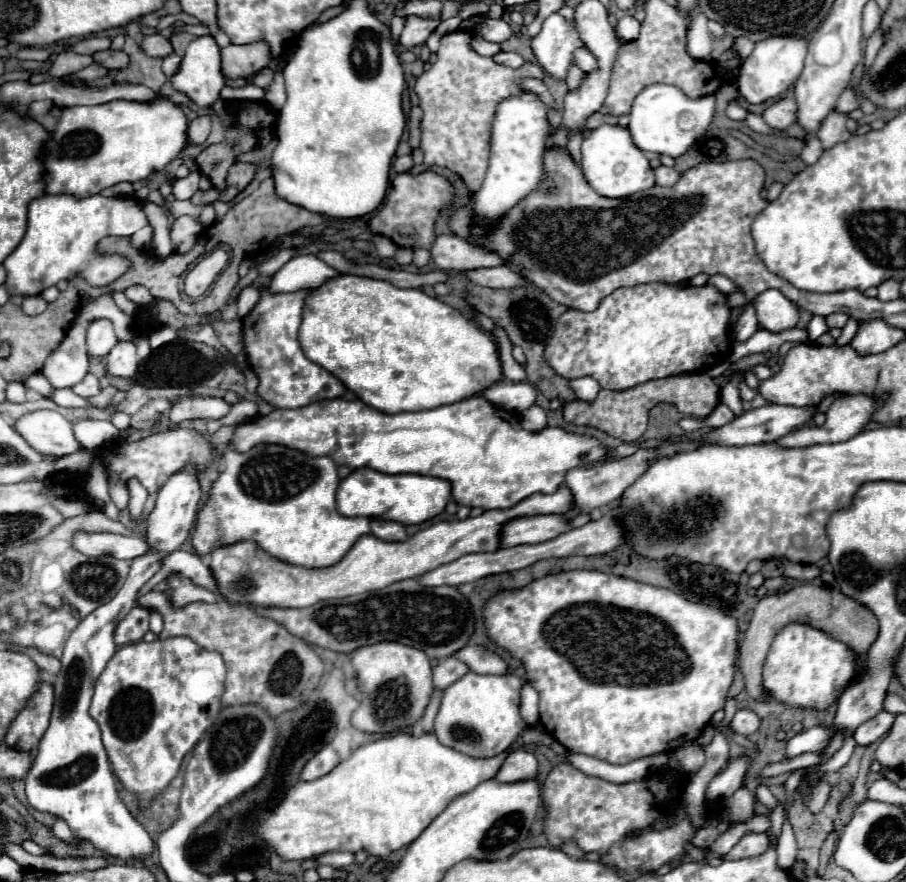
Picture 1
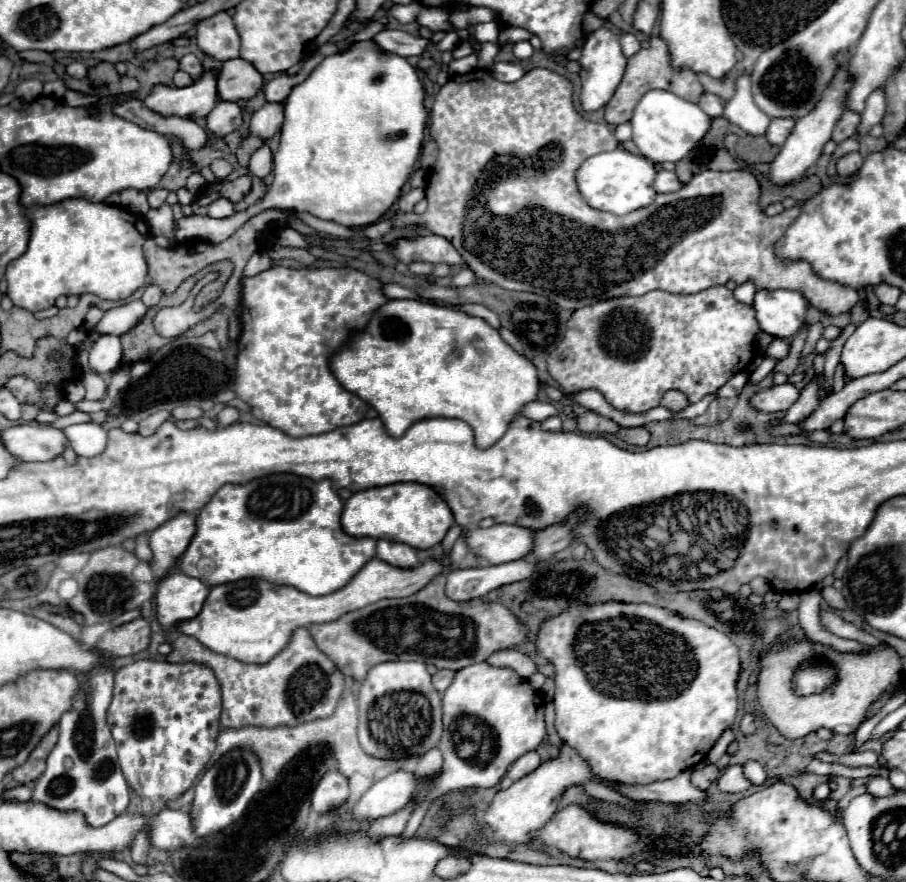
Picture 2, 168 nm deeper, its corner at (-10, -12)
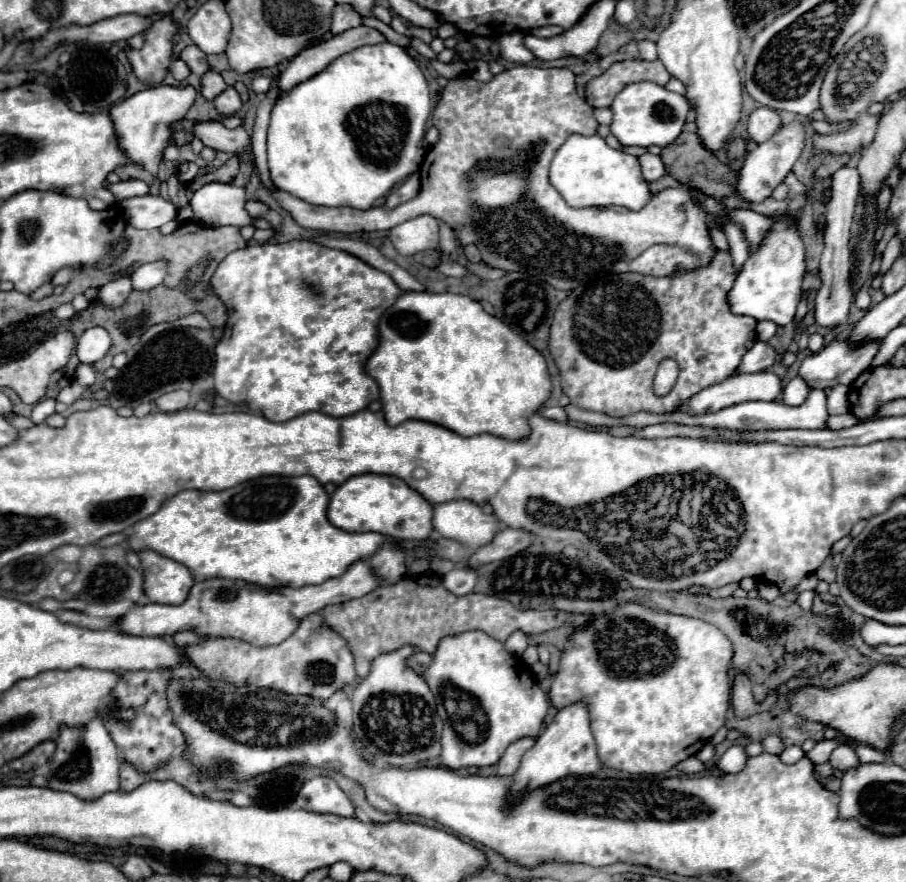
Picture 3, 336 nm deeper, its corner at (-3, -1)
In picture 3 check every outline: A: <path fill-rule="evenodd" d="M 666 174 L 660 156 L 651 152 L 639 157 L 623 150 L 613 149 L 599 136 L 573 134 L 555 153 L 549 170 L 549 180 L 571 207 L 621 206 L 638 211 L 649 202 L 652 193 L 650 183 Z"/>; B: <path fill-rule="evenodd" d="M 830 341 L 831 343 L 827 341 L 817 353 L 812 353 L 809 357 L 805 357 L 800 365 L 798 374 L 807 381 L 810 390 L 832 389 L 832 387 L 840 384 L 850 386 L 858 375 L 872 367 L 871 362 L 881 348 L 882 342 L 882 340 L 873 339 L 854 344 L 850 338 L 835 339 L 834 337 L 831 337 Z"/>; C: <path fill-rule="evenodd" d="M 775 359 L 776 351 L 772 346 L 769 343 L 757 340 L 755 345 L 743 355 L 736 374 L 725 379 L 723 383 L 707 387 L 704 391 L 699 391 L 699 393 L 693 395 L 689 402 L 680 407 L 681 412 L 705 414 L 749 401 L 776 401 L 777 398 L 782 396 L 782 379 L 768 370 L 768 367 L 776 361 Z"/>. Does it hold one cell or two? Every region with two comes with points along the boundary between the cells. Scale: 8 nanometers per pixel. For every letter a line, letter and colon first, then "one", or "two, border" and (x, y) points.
A: two, border (638, 157), (642, 176), (649, 183)
B: one
C: two, border (767, 370), (752, 372), (737, 373)

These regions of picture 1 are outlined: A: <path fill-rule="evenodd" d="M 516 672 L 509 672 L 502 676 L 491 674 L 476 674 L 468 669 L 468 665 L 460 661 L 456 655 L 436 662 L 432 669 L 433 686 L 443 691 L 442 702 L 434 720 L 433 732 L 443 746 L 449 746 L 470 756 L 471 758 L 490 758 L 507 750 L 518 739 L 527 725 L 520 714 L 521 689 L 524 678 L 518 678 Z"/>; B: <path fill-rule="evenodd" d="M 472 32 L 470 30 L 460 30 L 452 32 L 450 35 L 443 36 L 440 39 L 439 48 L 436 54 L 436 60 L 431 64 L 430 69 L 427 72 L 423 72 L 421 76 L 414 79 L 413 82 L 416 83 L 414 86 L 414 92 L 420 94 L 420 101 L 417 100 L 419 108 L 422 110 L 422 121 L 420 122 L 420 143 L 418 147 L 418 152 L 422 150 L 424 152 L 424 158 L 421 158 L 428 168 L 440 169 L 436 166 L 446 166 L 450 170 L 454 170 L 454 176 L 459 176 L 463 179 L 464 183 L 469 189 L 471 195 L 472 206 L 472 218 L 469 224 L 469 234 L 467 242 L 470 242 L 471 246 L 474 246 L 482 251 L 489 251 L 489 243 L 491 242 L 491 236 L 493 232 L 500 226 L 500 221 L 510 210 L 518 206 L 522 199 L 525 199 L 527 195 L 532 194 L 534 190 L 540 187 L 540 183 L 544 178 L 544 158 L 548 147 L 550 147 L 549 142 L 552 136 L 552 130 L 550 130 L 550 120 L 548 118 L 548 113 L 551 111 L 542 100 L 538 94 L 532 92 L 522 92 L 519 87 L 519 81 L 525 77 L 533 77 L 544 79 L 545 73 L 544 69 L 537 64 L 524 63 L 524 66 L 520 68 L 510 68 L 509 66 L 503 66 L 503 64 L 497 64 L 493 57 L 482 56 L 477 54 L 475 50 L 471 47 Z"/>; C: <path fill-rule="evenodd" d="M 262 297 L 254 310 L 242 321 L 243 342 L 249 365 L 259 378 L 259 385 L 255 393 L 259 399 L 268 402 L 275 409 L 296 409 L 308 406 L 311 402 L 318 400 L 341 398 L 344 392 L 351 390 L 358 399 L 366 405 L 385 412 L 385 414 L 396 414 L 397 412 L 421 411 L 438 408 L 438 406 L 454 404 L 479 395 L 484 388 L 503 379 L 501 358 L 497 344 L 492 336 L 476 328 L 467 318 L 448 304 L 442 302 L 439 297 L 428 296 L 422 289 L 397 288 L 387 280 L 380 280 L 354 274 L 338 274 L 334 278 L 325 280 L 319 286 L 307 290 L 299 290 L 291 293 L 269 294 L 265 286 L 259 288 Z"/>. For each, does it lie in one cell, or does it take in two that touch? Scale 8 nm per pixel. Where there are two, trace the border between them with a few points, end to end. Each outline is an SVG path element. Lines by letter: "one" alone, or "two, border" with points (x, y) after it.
A: two, border (468, 672), (451, 682), (443, 691)
B: two, border (521, 92), (504, 97), (494, 108), (489, 128), (487, 166), (481, 184), (472, 196)
C: two, border (307, 290), (297, 342), (305, 355), (335, 375), (346, 389)

